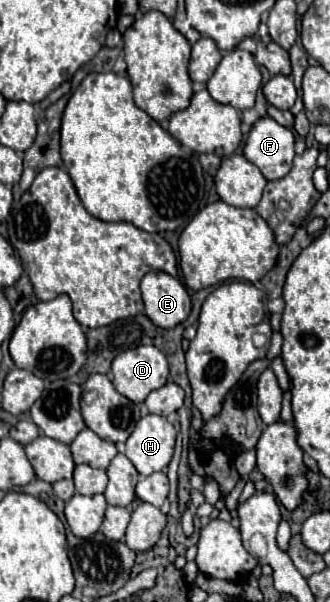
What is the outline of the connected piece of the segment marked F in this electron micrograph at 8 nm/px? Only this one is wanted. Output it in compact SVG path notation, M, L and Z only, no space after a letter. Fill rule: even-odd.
M261 117L249 131L243 155L259 167L265 179L273 181L289 173L295 157L293 143L291 129L281 127L271 117Z

